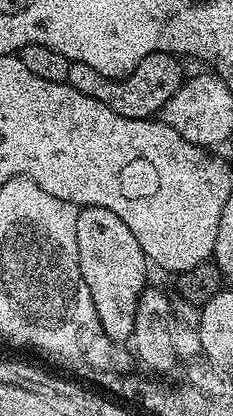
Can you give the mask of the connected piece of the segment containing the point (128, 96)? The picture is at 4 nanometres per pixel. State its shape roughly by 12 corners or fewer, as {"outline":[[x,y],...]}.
{"outline":[[146,56],[126,78],[72,63],[67,83],[118,116],[151,119],[186,73]]}

